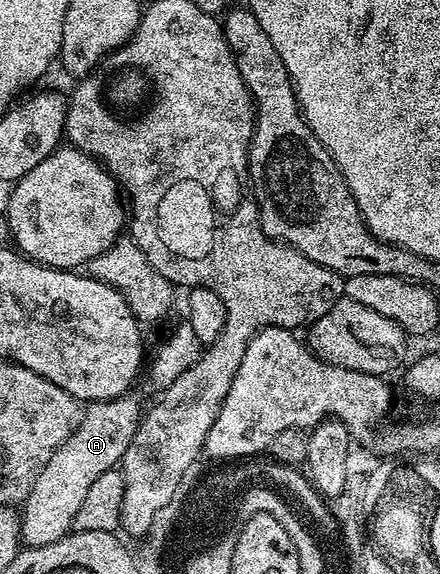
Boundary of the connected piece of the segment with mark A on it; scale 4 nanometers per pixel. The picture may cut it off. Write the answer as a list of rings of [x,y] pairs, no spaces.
[[[132,395],[89,403],[85,407],[88,409],[85,412],[83,409],[79,417],[76,429],[58,450],[54,450],[50,462],[42,466],[19,513],[20,538],[27,547],[50,546],[50,542],[58,542],[73,531],[74,514],[78,514],[78,506],[82,506],[90,485],[123,461],[130,442],[134,442],[142,415],[140,400]]]

